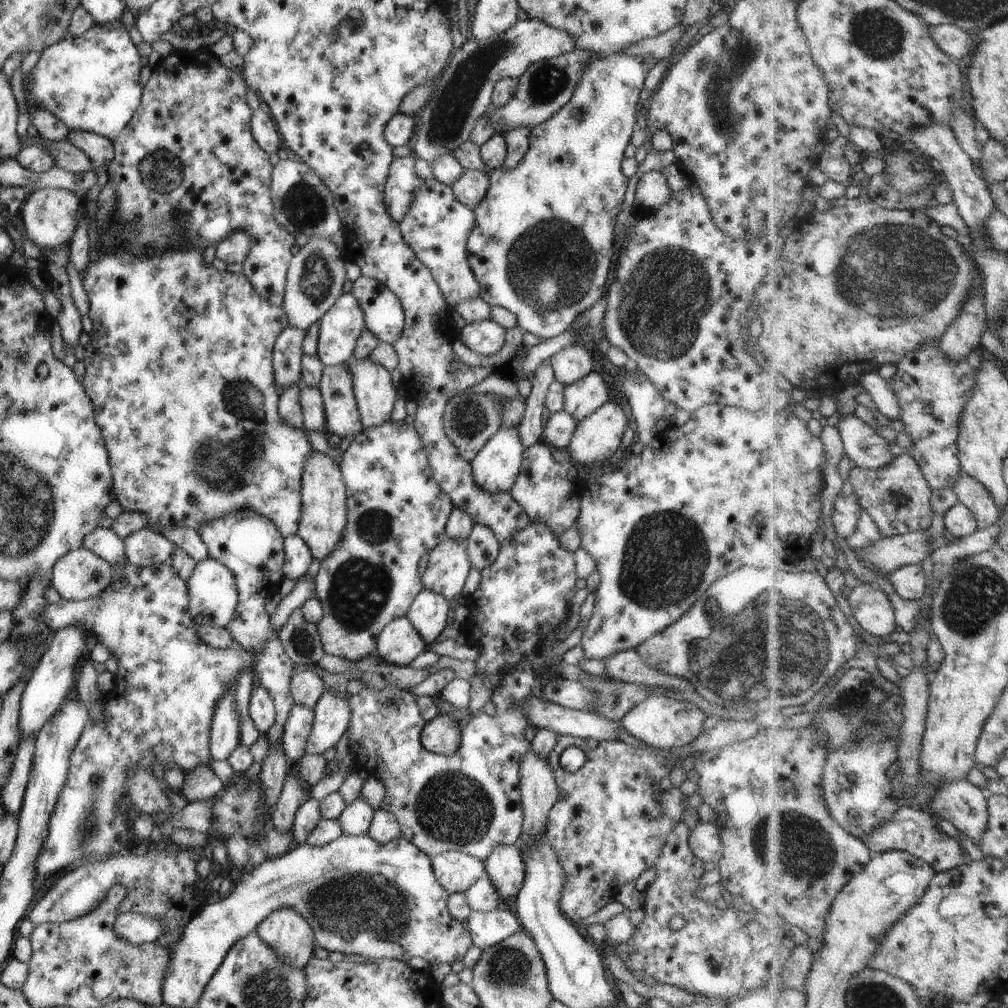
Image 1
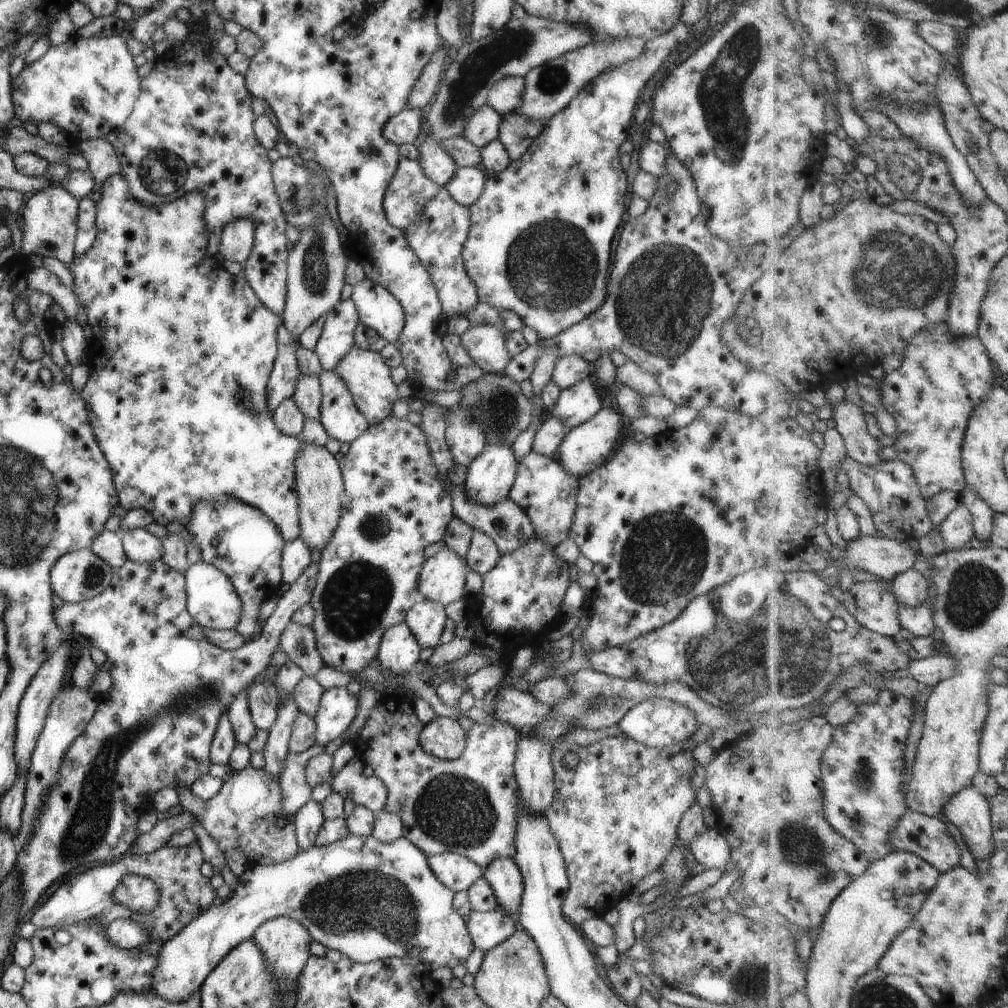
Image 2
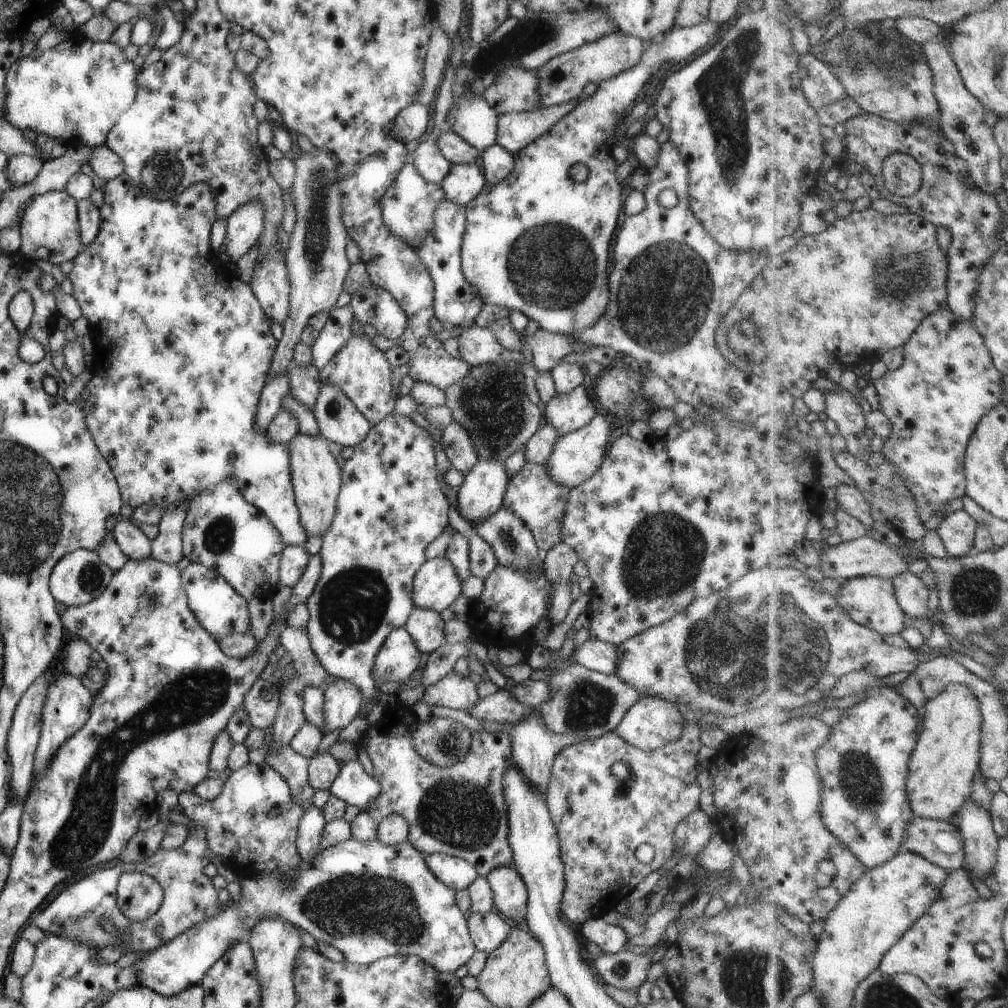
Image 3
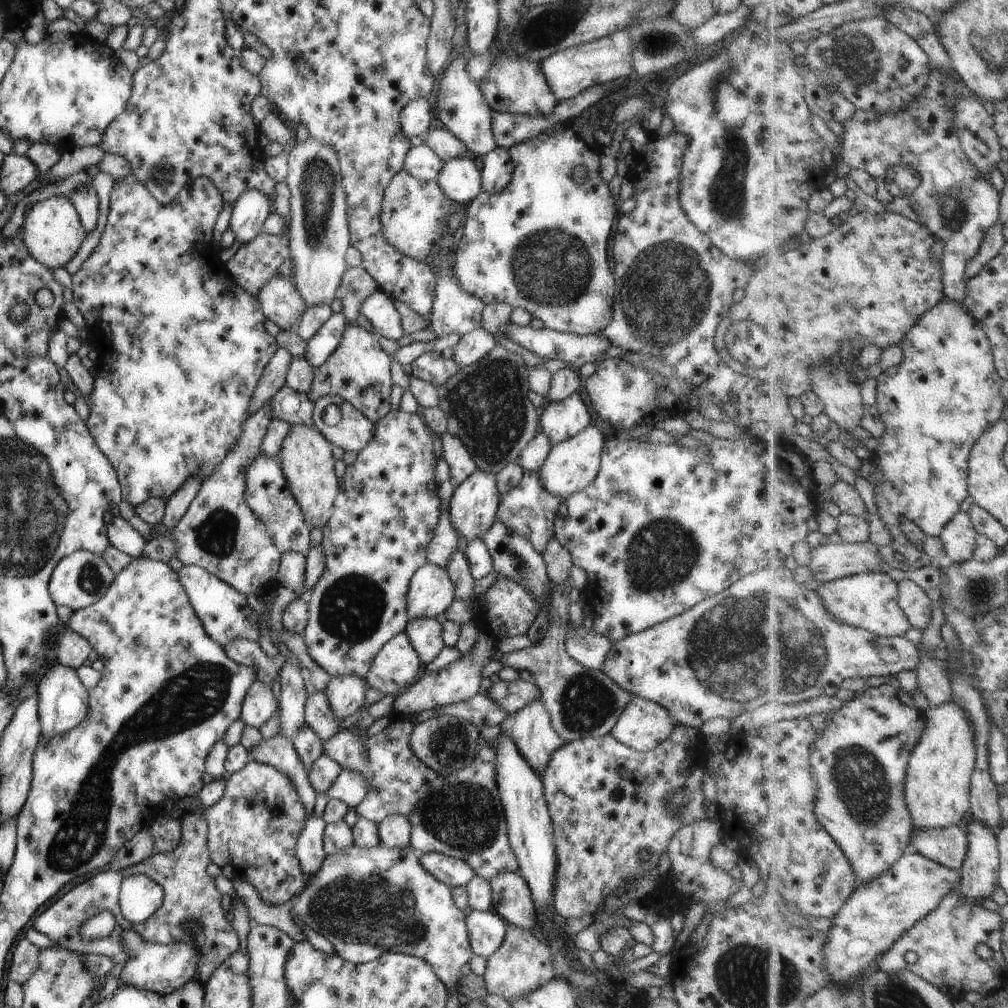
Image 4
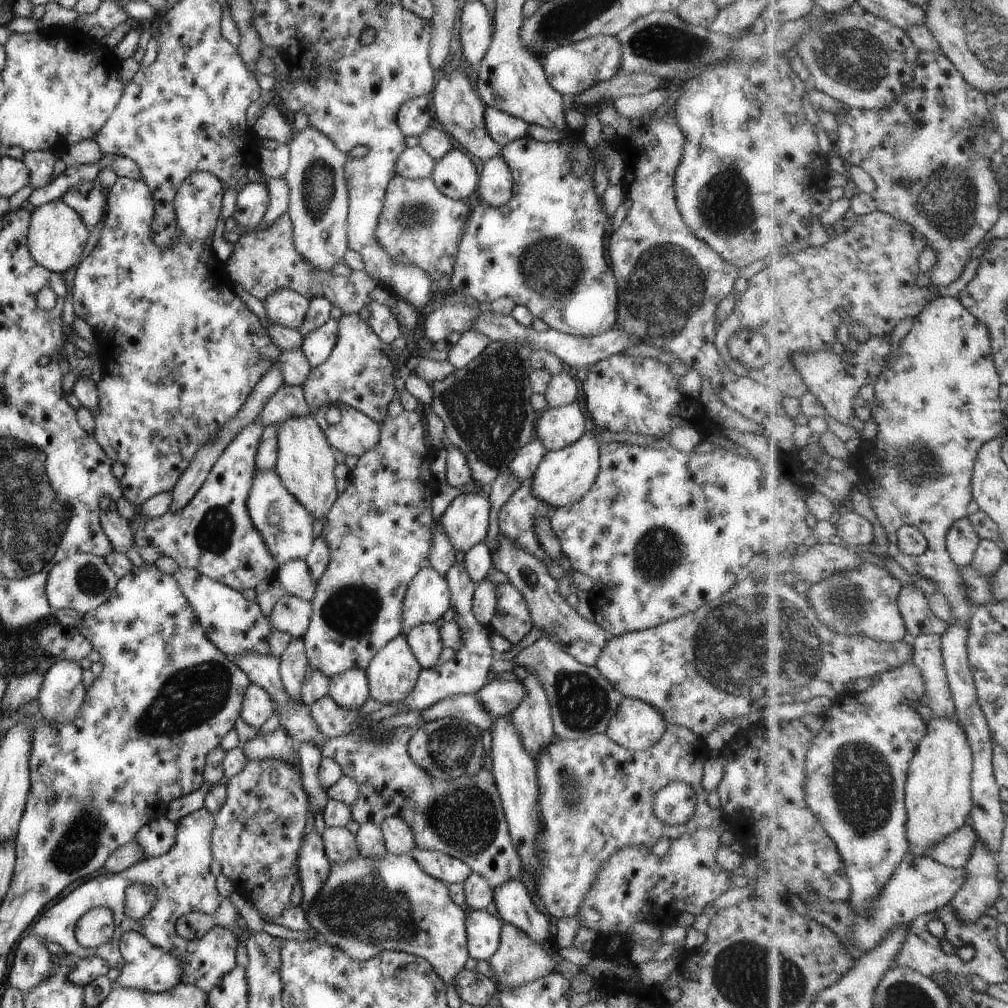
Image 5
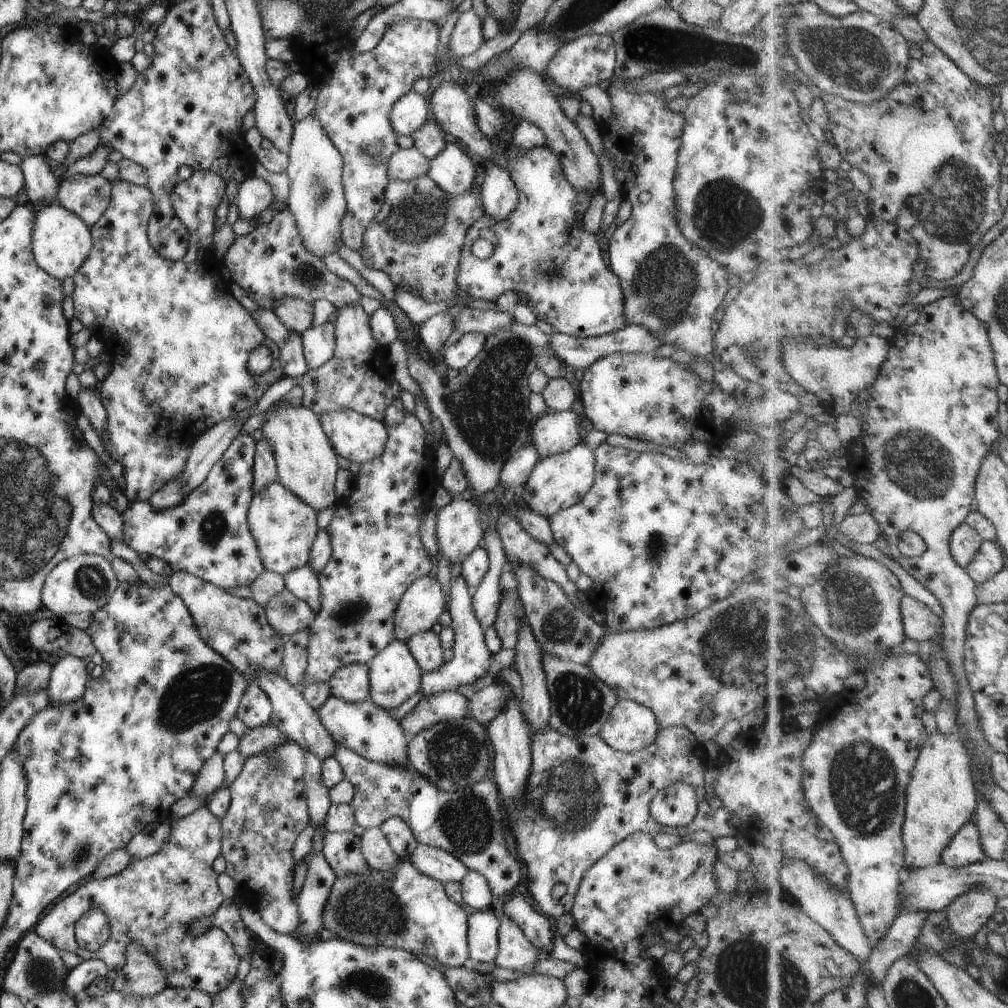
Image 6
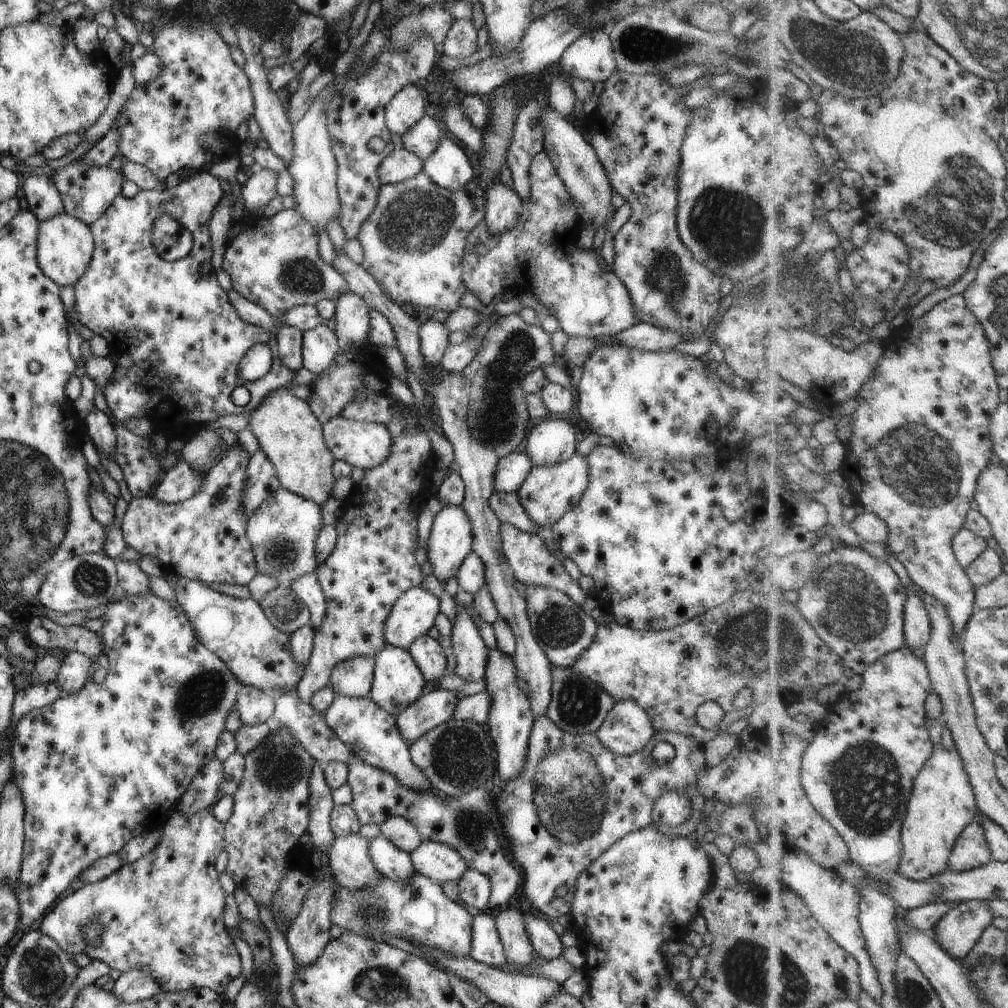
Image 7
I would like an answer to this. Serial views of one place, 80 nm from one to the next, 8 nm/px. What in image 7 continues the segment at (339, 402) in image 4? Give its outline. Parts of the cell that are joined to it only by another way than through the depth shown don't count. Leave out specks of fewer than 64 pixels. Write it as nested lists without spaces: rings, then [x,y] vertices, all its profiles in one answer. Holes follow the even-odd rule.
[[[335,416],[326,420],[322,425],[322,437],[327,450],[331,452],[334,460],[343,460],[351,467],[365,469],[373,468],[389,456],[391,437],[382,424],[367,421],[352,421]]]

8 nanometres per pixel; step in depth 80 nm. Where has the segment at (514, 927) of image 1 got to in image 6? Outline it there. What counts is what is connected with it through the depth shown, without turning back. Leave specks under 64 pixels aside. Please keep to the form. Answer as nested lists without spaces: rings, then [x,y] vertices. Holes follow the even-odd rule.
[[[491,909],[473,912],[467,919],[468,957],[475,962],[494,962],[498,951],[498,920]]]

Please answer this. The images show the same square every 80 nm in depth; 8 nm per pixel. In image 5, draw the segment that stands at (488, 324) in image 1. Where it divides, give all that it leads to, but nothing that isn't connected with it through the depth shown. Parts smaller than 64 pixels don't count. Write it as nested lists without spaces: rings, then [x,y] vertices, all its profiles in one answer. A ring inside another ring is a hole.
[[[473,329],[463,331],[446,352],[446,360],[455,369],[463,368],[483,352],[483,347],[487,346],[489,341],[489,337],[479,331],[474,331]]]

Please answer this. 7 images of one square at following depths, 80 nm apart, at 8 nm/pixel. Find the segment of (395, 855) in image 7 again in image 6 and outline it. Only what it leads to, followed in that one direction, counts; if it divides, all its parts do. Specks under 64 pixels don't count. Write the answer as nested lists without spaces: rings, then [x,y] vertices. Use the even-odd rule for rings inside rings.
[[[378,827],[365,829],[359,842],[364,861],[372,869],[389,874],[392,867],[402,860],[391,850]]]

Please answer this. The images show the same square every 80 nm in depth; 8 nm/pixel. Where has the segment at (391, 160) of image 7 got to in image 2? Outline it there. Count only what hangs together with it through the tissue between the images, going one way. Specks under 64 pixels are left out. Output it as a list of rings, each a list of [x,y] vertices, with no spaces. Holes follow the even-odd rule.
[[[425,139],[417,149],[415,162],[418,161],[422,173],[435,184],[443,186],[454,175],[456,164],[442,146],[431,139]]]

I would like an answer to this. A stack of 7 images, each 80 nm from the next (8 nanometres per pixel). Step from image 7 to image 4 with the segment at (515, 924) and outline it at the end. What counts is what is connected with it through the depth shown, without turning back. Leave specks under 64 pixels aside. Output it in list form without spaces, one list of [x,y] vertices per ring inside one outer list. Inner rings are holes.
[[[507,924],[499,948],[485,959],[486,969],[482,978],[486,991],[501,996],[507,1002],[538,989],[554,976],[552,954],[547,942],[531,930],[512,924]]]

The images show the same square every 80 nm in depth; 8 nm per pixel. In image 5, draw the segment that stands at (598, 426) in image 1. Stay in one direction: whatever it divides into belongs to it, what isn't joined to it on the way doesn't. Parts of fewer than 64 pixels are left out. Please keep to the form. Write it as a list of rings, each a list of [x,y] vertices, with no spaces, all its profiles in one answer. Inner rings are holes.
[[[584,432],[575,442],[556,451],[547,451],[540,458],[530,482],[531,494],[548,504],[551,509],[579,500],[595,480],[598,467],[598,446],[594,432]]]

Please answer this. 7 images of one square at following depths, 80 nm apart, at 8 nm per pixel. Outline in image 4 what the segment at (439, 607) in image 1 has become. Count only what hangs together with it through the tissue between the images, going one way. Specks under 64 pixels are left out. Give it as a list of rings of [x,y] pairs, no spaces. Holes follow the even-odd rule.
[[[415,617],[409,619],[403,631],[423,664],[429,664],[443,648],[442,624],[434,618]]]

